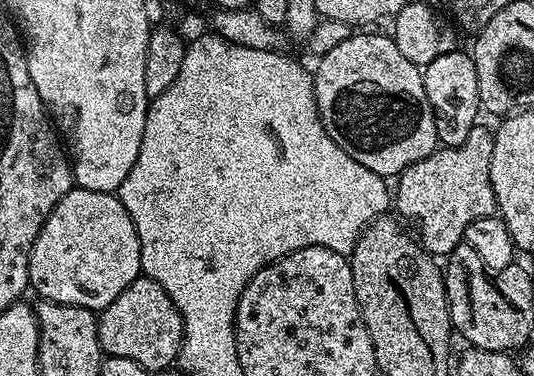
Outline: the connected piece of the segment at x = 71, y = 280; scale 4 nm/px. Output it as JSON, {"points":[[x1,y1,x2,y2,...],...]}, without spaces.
{"points":[[73,186,69,190,69,194,65,194,65,198,61,198,61,202,57,202,57,206,53,206,53,210,49,214,49,218,45,222,45,226,39,231,39,234,35,241,33,242,33,246,31,247,31,253,29,254,29,288,33,293,36,292,36,297,39,300,52,300,53,302,57,302,58,304,72,304,73,306,81,306,82,308,89,308,92,310,101,310,105,306,109,306,109,302,113,302,113,298,117,298,117,294,121,294,121,290,125,290,129,287,132,282,137,279,138,276,141,275,143,271,143,267,141,266,141,242,139,241,139,235,137,234,137,230,135,229,135,223,133,222,133,218,129,218,129,214,125,210,125,206,120,202,118,195,114,192,98,192,97,190,85,190,84,188,80,188,78,186]]}

